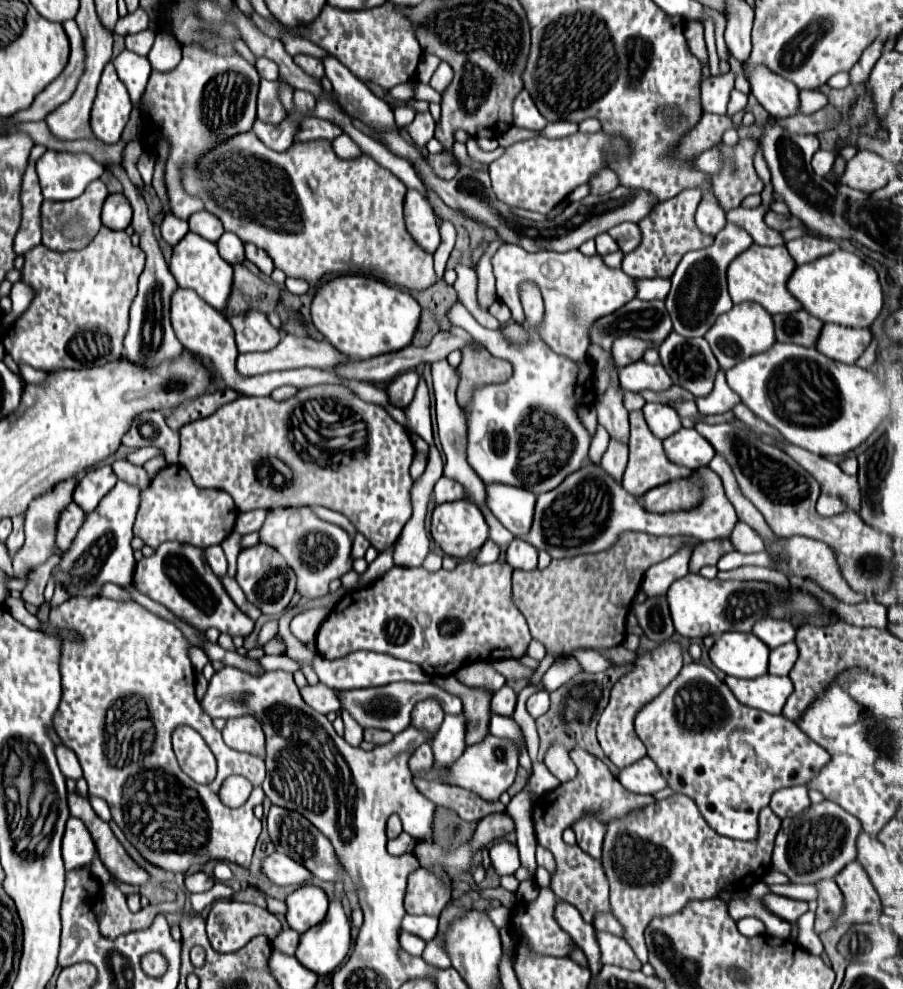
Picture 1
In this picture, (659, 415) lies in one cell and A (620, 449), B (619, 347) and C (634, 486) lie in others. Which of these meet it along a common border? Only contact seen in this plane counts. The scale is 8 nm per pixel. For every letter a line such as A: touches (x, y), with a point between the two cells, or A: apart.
A: apart
B: apart
C: touches (649, 428)

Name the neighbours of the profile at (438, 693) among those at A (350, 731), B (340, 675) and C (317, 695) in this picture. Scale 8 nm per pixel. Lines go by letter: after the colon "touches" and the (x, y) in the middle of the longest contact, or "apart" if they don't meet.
A: touches (352, 717)
B: touches (385, 684)
C: touches (339, 699)

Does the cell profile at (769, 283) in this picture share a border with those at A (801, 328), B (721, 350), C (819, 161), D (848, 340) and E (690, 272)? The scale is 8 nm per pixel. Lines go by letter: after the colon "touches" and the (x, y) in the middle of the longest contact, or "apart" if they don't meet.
A: touches (787, 312)
B: touches (757, 303)
C: apart
D: apart
E: touches (726, 274)

